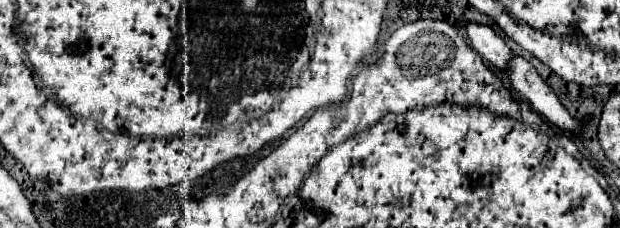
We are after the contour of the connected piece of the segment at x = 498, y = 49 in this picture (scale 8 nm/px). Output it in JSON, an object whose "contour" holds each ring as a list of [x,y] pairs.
{"contour":[[[463,21],[461,25],[463,25],[463,29],[467,33],[467,39],[471,41],[473,49],[483,59],[487,59],[491,65],[505,71],[505,67],[511,59],[511,49],[503,43],[503,39],[489,25],[471,23],[471,21]]]}

